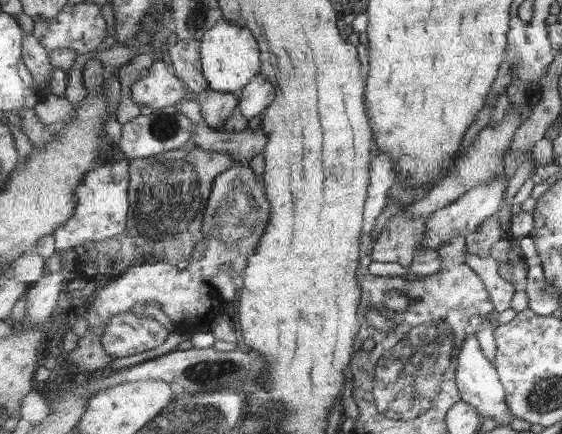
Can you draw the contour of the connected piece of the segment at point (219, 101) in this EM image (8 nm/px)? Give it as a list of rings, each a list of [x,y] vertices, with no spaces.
[[[211,87],[199,92],[195,98],[201,107],[206,125],[214,130],[225,129],[231,114],[239,107],[240,96],[236,92],[219,92]]]

